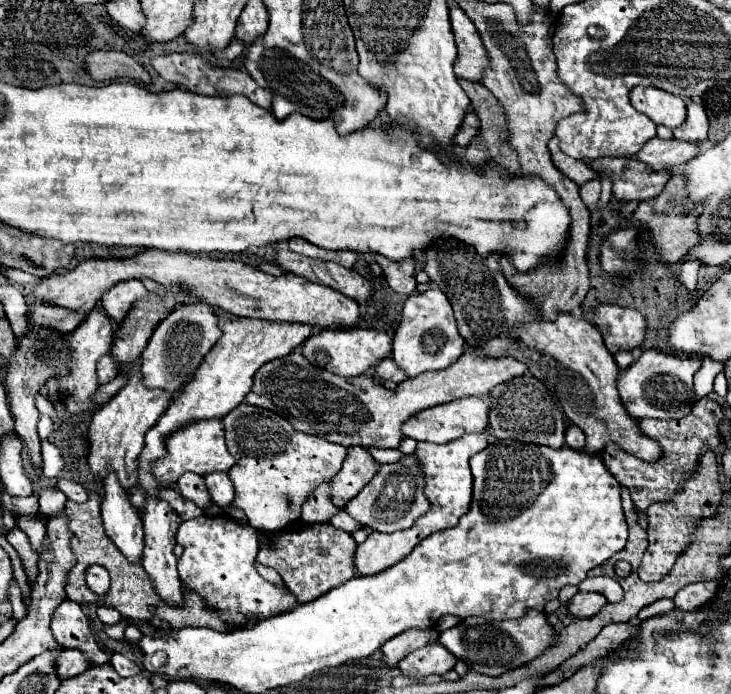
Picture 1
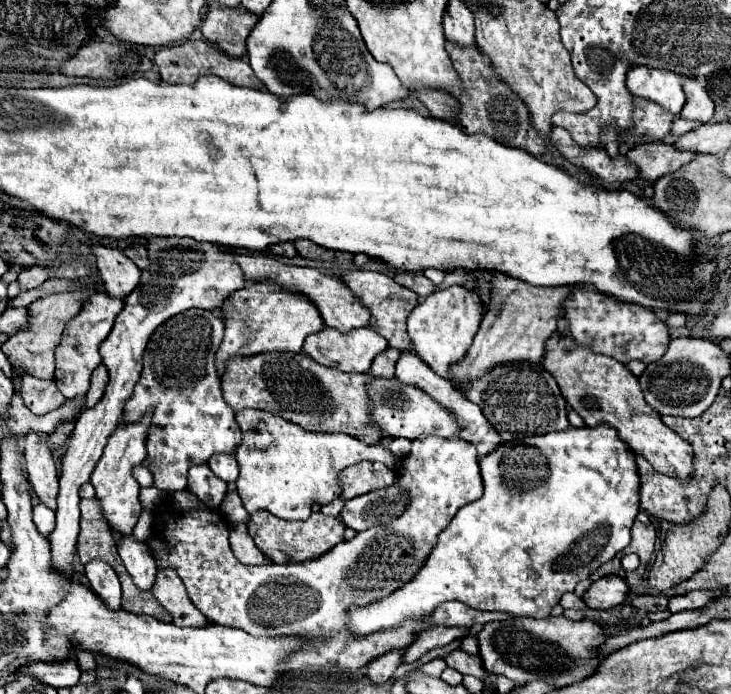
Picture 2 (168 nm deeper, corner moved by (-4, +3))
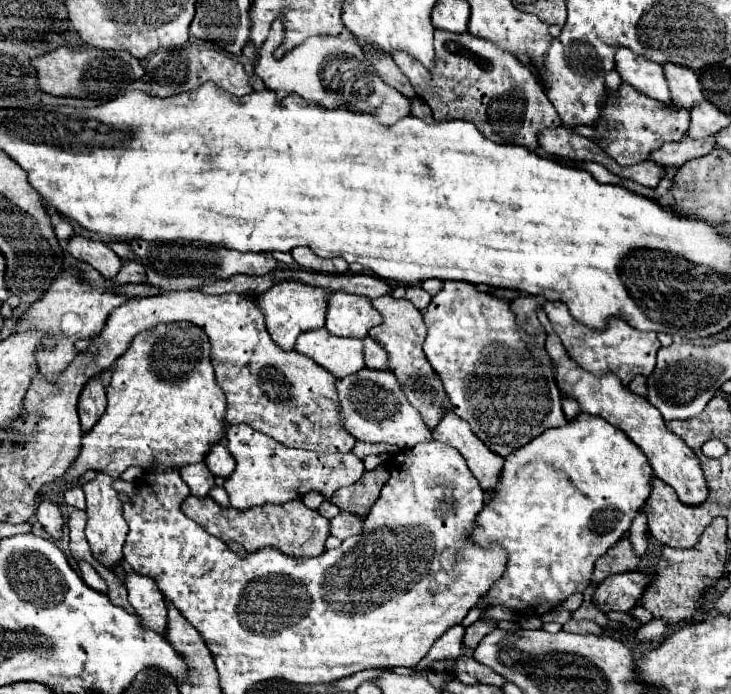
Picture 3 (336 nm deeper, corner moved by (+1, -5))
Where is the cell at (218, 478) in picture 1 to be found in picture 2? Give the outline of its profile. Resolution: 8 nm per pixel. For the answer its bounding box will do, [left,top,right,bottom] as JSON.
[207,453,239,483]

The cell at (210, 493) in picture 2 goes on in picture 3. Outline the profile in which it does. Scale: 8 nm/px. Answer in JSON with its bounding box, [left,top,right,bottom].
[180,463,214,497]

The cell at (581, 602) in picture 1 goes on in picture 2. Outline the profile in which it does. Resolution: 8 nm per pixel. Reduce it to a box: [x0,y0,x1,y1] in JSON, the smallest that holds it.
[583,575,629,609]

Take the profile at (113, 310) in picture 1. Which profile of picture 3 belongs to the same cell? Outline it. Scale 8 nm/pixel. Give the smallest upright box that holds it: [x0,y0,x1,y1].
[66,235,122,281]

